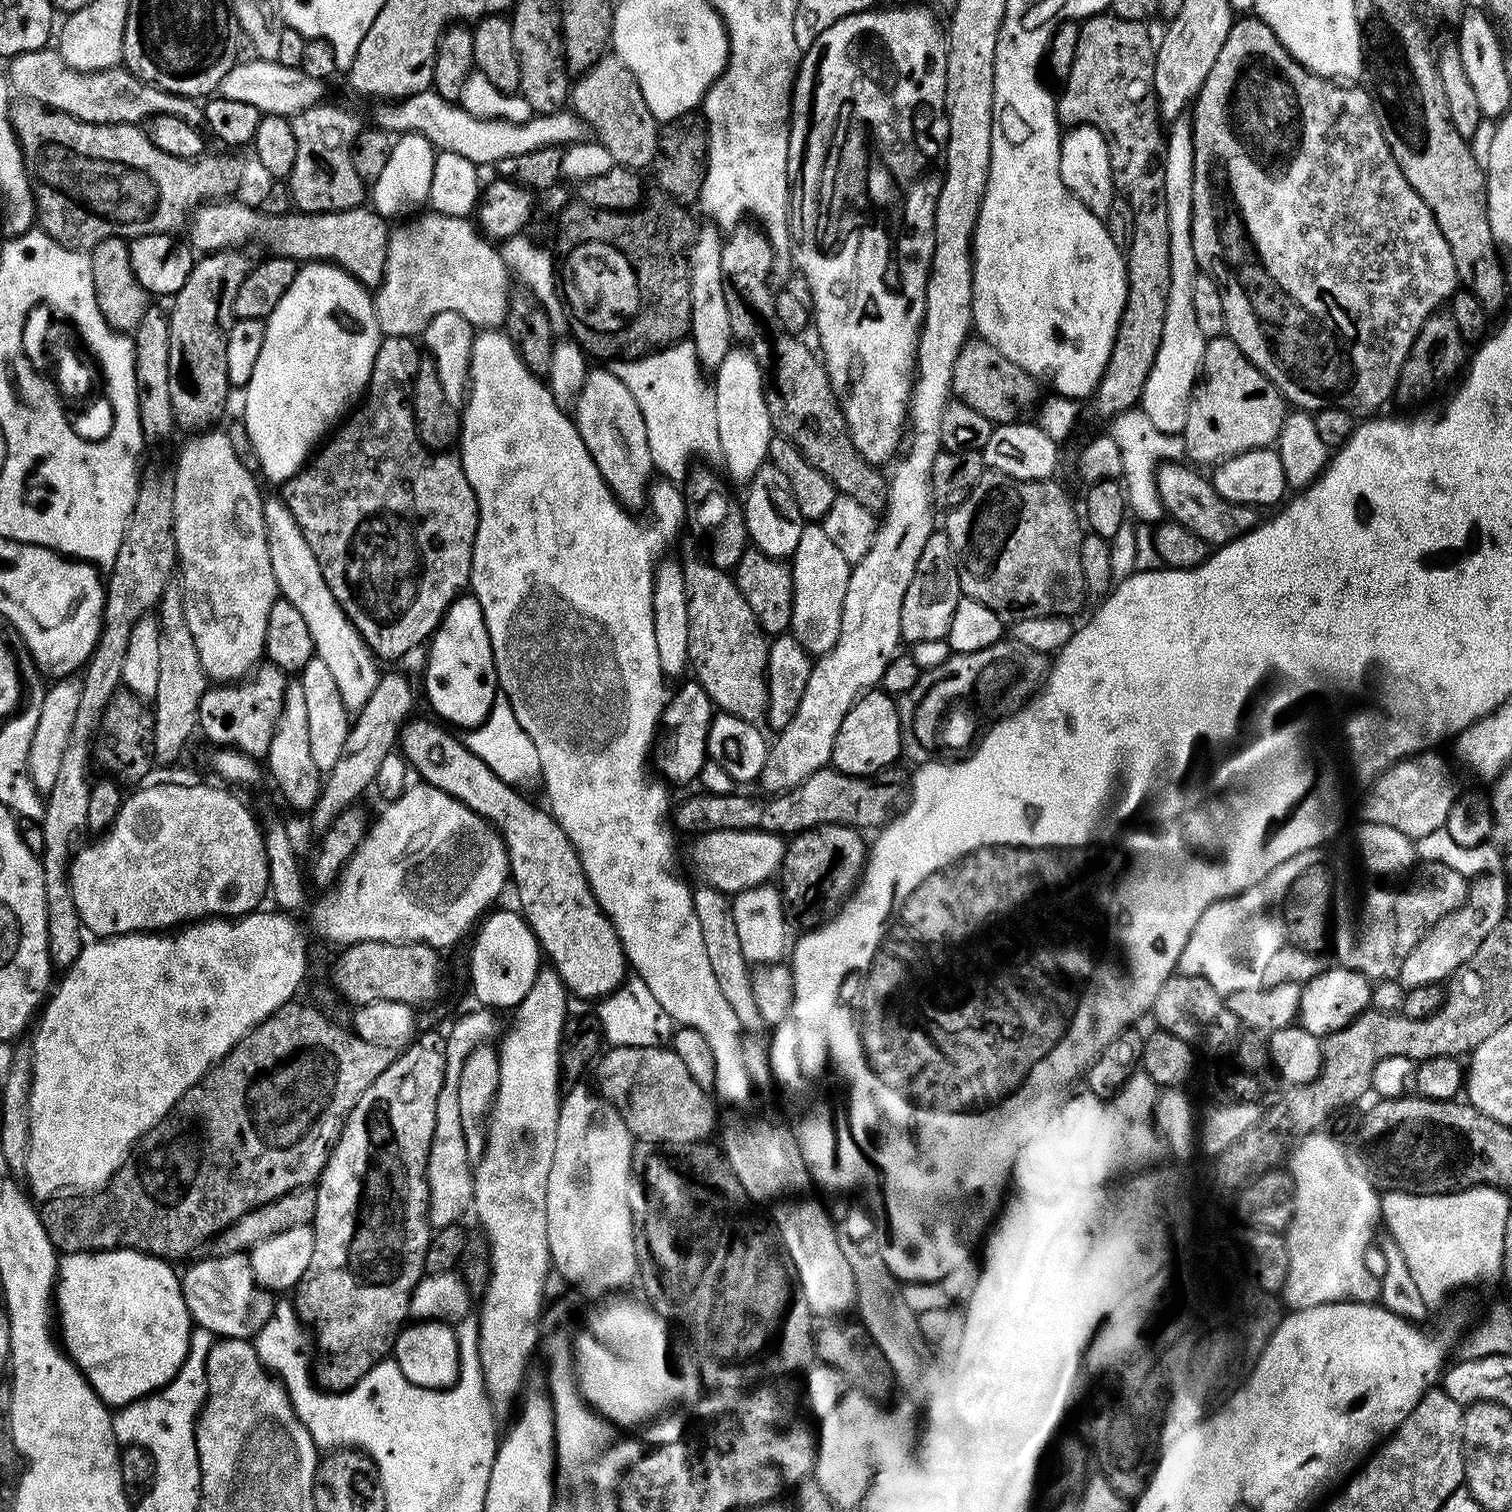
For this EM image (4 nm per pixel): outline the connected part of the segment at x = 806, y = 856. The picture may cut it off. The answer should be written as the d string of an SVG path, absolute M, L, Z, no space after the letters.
M819 824L804 832L795 833L785 843L784 857L778 873L778 889L783 900L784 915L793 929L796 927L800 928L796 930L807 930L823 924L826 917L852 895L864 874L866 840L864 844L860 836L863 836L861 829L854 828L851 824Z

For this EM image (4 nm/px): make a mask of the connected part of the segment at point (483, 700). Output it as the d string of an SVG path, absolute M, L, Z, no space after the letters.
M457 596L444 612L427 648L428 669L424 672L424 692L437 712L435 715L441 721L449 725L457 724L463 730L480 727L494 706L498 685L490 634L486 630L482 606L475 596Z

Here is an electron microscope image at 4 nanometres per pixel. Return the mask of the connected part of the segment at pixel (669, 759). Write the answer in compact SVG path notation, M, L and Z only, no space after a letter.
M688 679L683 681L685 684L673 696L671 693L667 697L662 731L654 744L654 764L656 760L657 766L660 767L659 775L669 785L688 784L691 780L693 783L699 777L704 761L708 759L708 730L712 725L714 705L702 685L695 679Z

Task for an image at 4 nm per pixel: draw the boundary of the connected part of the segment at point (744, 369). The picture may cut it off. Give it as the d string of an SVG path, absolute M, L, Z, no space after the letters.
M733 346L714 369L716 384L716 429L720 435L720 456L728 472L740 483L747 485L754 474L768 460L768 447L774 435L772 419L764 397L764 373L751 352L743 346Z

